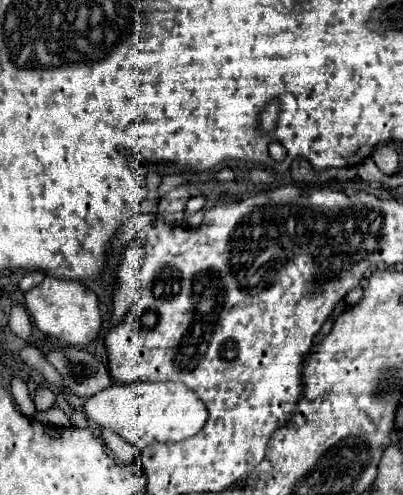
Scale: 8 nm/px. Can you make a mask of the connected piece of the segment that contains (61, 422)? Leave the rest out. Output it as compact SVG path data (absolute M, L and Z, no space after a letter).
M57 406L51 408L51 410L47 410L47 412L37 412L35 418L37 418L39 422L43 422L43 424L57 426L57 428L67 428L67 426L71 426L69 416L67 416L61 408L57 408Z

